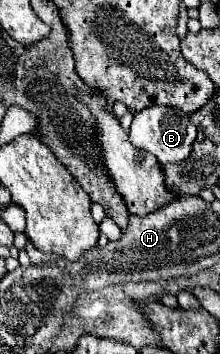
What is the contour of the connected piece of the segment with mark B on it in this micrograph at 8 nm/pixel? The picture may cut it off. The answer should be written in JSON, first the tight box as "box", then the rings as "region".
{"box":[130,107,196,163],"region":[[[144,107],[142,111],[134,113],[130,125],[130,141],[152,153],[158,163],[180,163],[192,151],[192,143],[196,141],[196,127],[192,125],[190,117],[178,107]]]}

